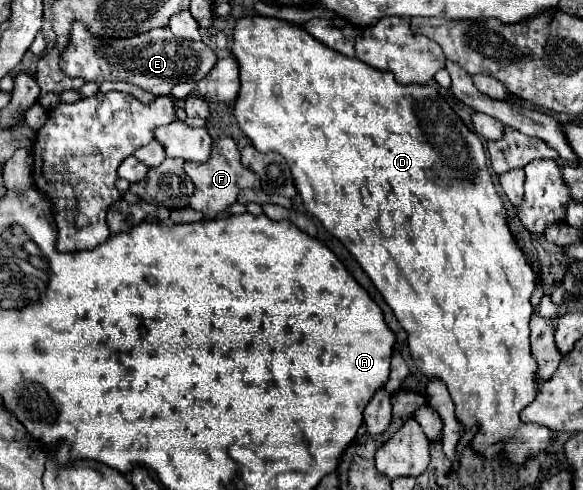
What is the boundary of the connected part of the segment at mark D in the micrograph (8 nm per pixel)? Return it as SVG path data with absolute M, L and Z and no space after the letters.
M247 16L241 18L235 26L233 34L233 56L239 62L241 68L241 90L233 108L233 114L239 122L239 128L251 138L251 144L259 152L275 150L281 156L285 156L287 164L291 166L295 188L303 198L303 206L309 214L313 214L333 236L337 236L345 248L355 256L355 260L361 264L361 268L367 272L367 276L373 280L385 302L391 306L395 318L403 326L403 330L409 334L407 344L411 358L419 372L427 378L435 378L445 382L453 402L455 402L455 416L459 424L467 430L471 426L479 426L475 440L471 446L485 458L495 460L497 456L505 456L509 464L523 464L527 458L545 452L547 446L553 444L555 434L539 424L523 422L519 418L519 412L529 406L539 388L537 388L537 360L533 360L531 342L529 342L529 318L533 314L531 306L531 294L537 286L537 276L533 276L533 268L529 260L525 260L525 252L517 244L509 218L507 208L497 194L491 174L487 170L487 156L481 138L471 132L463 120L451 110L451 106L441 98L441 94L425 84L425 86L401 86L395 82L391 72L381 72L371 66L365 66L357 58L347 58L313 36L309 36L299 24L291 24L277 18L265 18L265 16Z

